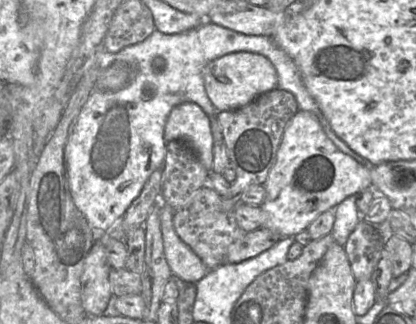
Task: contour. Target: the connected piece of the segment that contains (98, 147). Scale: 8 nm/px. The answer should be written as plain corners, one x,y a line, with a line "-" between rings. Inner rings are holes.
204,21
197,28
178,34
164,34
157,29
156,25
155,28
156,30
143,42
127,46
116,53
109,53
104,49
96,52
97,65
100,70
115,62
124,62
132,67
134,75
129,85
119,91
103,92
94,90
90,94
66,145
65,160
73,201
85,216
91,228
96,232
110,231
115,222
124,216
133,200
138,197
150,175
155,170
163,168
167,144
164,138
164,129
168,116
175,106
193,102
199,105
209,118
217,117
218,111
205,90
203,71
208,63
229,53
251,52
261,54
269,59
277,71
277,89
291,92
297,100
299,110
310,111
315,114
328,138
341,151
352,156
360,163
368,166
374,165
352,150
345,141
335,134
316,99
305,86
298,66
276,44
272,37
246,35
210,21
-
155,57
161,57
164,60
164,69
161,72
154,72
153,70
152,62

